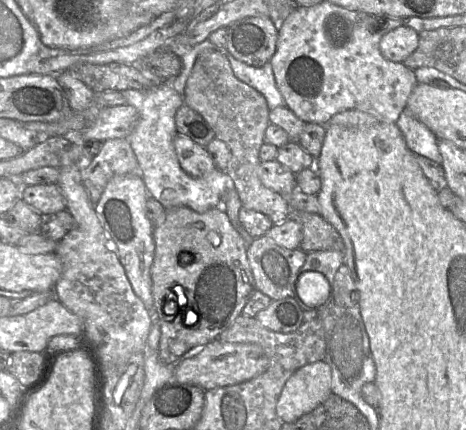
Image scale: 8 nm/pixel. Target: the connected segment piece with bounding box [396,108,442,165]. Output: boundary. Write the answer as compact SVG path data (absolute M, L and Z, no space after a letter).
M406 108L396 122L407 147L415 154L424 156L442 165L442 156L438 148L438 139L428 127L412 116Z

